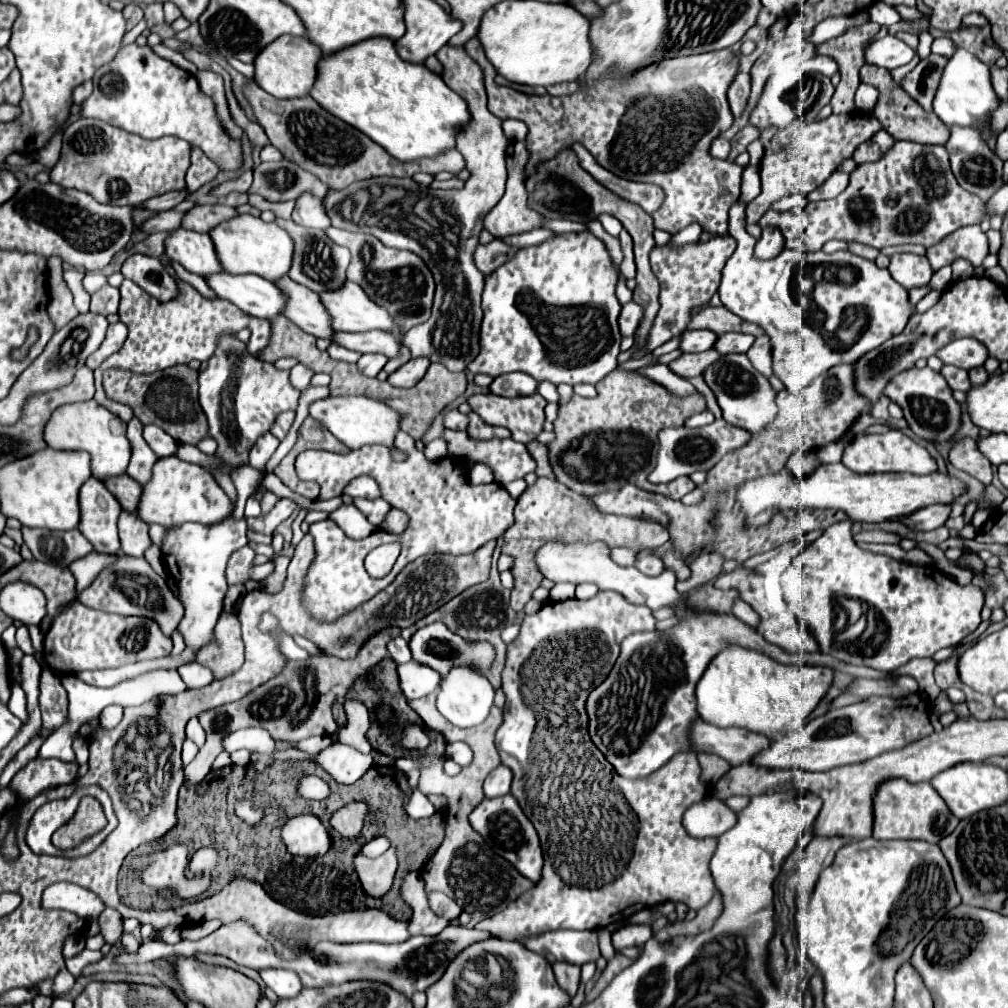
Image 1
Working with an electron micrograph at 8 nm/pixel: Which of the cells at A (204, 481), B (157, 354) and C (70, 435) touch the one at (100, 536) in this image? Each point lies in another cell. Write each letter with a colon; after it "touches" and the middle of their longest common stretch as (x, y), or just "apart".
A: apart
B: apart
C: touches (97, 478)

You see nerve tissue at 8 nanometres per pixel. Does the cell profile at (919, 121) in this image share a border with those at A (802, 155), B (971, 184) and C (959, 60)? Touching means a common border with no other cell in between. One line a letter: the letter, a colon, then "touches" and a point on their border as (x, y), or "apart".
A: touches (877, 120)
B: touches (948, 137)
C: touches (940, 120)

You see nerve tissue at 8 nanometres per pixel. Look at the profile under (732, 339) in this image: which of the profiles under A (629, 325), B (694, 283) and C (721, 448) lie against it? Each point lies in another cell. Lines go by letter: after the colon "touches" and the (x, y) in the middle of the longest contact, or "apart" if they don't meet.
A: apart
B: apart
C: apart

